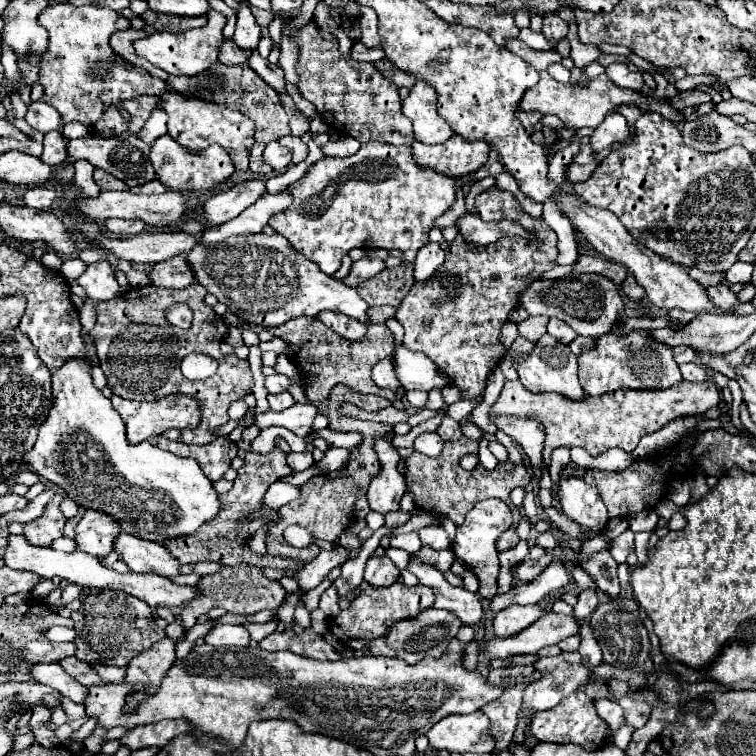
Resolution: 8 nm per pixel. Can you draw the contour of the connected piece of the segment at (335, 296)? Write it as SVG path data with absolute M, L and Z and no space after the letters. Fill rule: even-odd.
M260 232L254 236L228 238L214 246L200 244L194 246L186 260L192 264L196 280L206 286L210 294L216 294L242 322L274 328L296 316L318 316L322 310L332 310L370 324L368 304L358 292L324 274L314 262L292 248L282 234L266 236Z

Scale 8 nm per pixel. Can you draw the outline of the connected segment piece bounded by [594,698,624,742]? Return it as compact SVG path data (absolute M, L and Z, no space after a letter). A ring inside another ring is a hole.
M602 698L602 700L594 700L594 706L596 706L596 712L600 718L604 718L606 722L610 722L610 734L608 734L608 742L612 742L612 734L624 726L624 714L622 714L622 708L618 706L618 702L612 702L608 698Z

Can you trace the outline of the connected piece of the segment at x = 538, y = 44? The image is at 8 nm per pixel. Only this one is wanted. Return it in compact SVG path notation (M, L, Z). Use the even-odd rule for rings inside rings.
M524 28L524 30L520 30L520 36L518 36L520 40L524 40L530 48L534 48L534 50L556 50L556 42L552 44L550 40L546 40L546 36L542 36L540 32L534 32L534 30L530 30L530 28Z

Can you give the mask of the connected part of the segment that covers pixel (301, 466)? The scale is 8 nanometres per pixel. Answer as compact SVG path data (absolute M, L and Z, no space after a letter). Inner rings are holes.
M304 450L304 452L288 452L286 456L288 460L288 466L296 472L302 472L302 470L308 470L312 464L314 464L314 458L312 458L312 452Z

